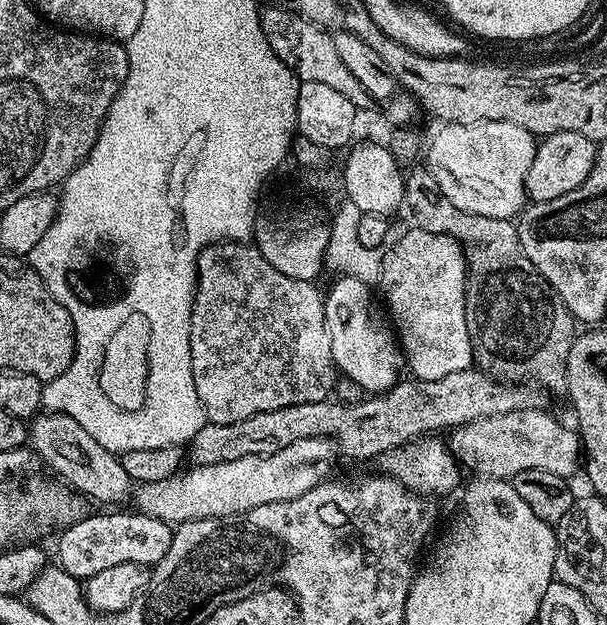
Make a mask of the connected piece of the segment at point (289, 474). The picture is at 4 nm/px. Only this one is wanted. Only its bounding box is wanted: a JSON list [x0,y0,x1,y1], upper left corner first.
[132,436,339,526]

